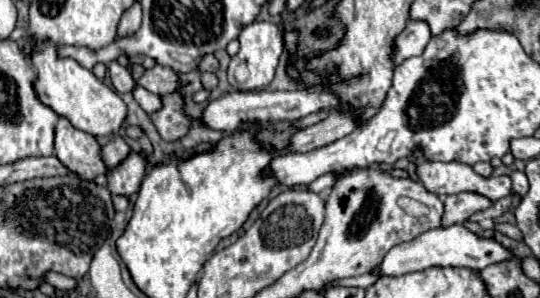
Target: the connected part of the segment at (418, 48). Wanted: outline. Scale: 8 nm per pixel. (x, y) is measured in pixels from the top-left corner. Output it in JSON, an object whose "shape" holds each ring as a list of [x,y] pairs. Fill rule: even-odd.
{"shape":[[[410,20],[406,30],[394,42],[394,64],[400,64],[402,60],[424,52],[430,38],[432,38],[432,32],[430,32],[428,22]]]}

